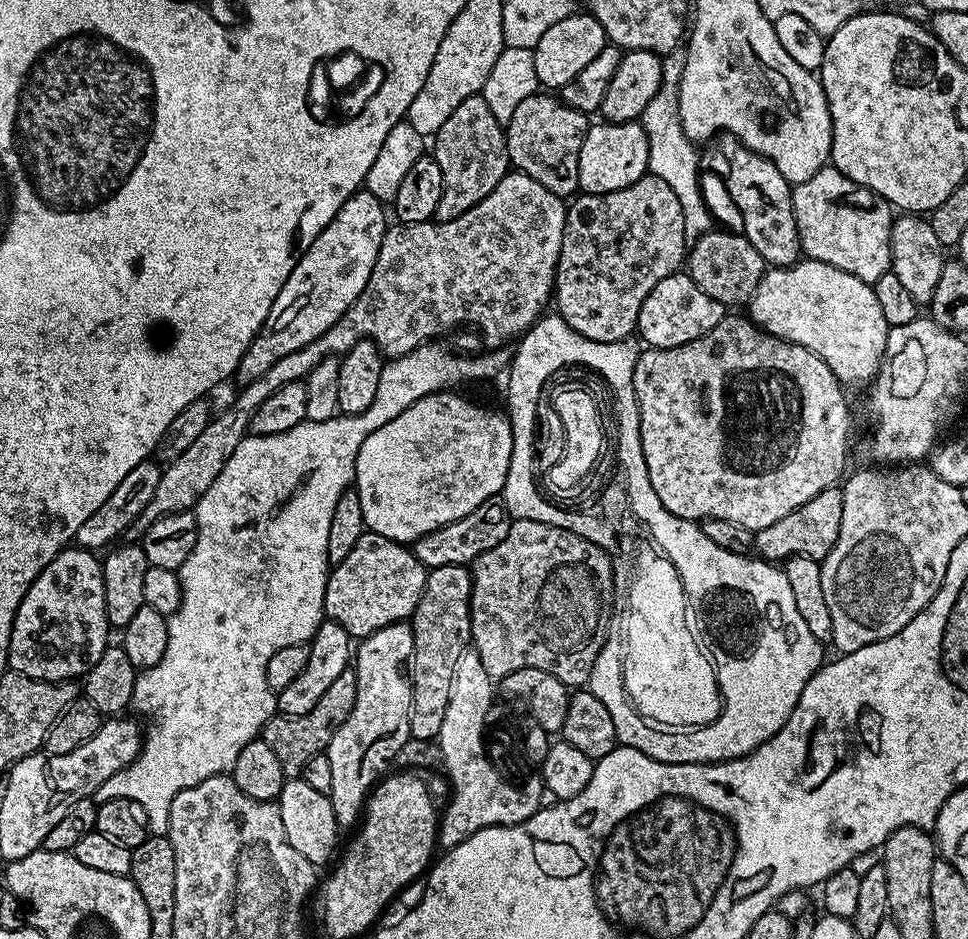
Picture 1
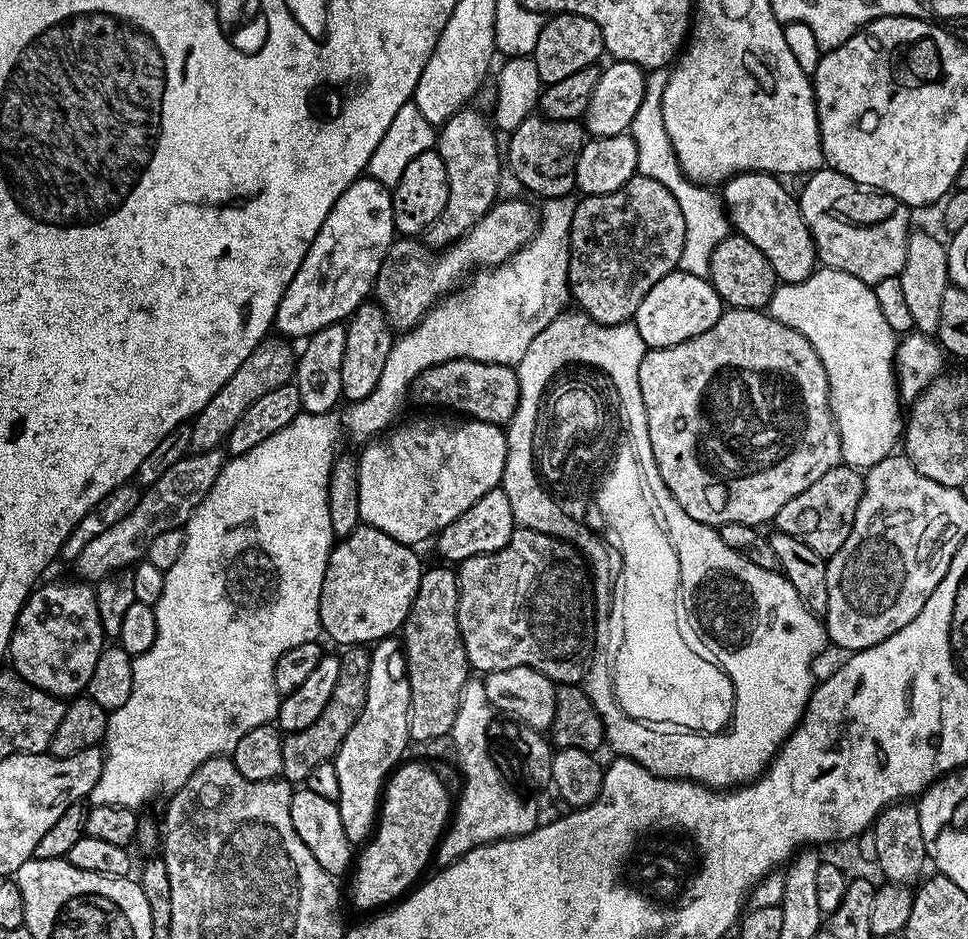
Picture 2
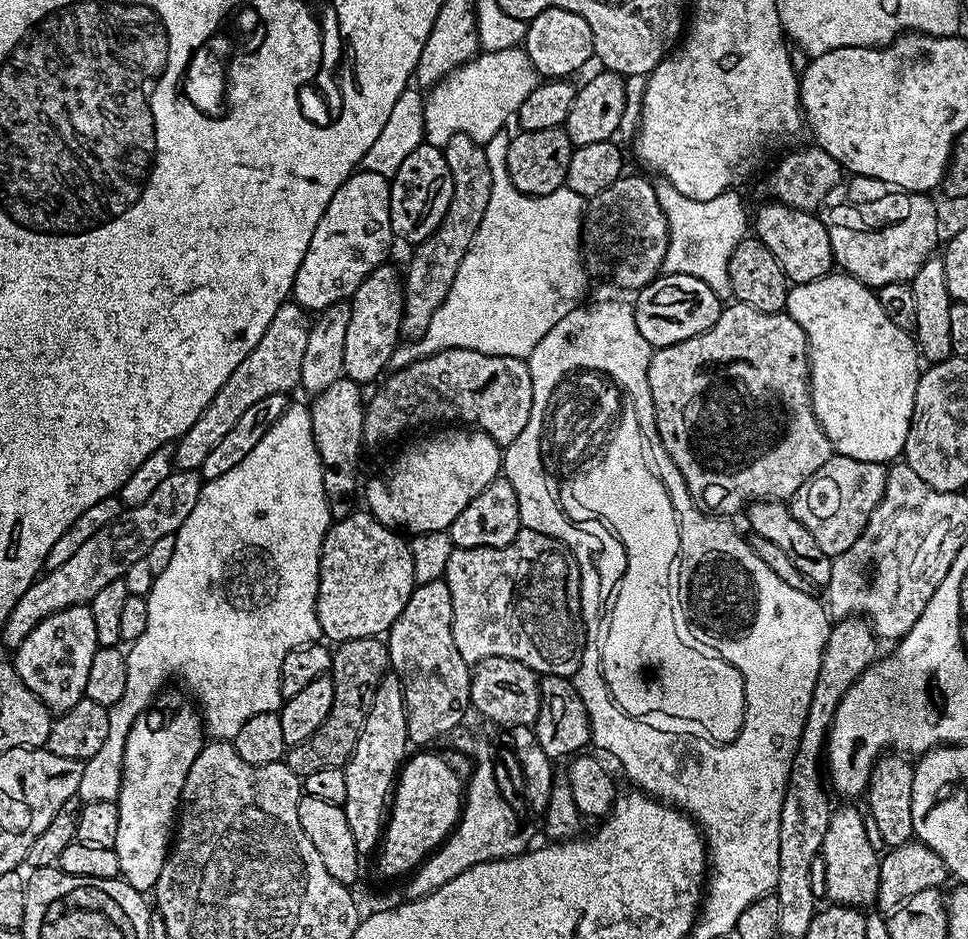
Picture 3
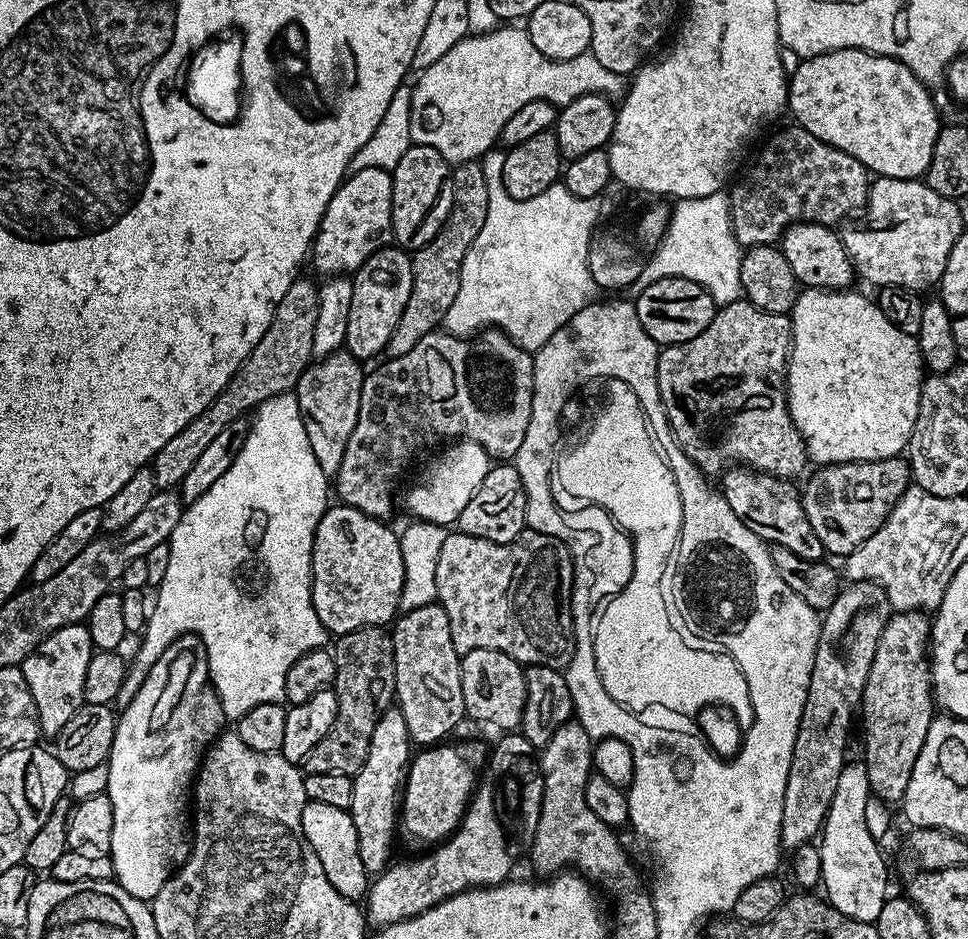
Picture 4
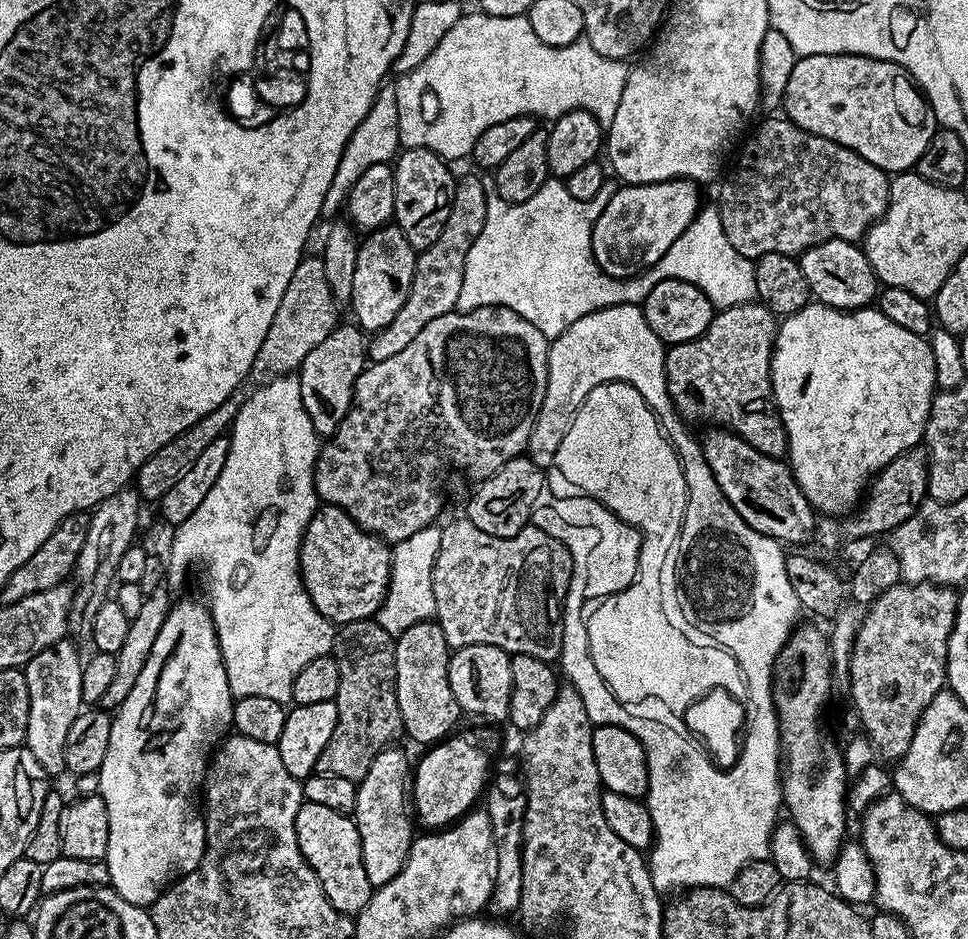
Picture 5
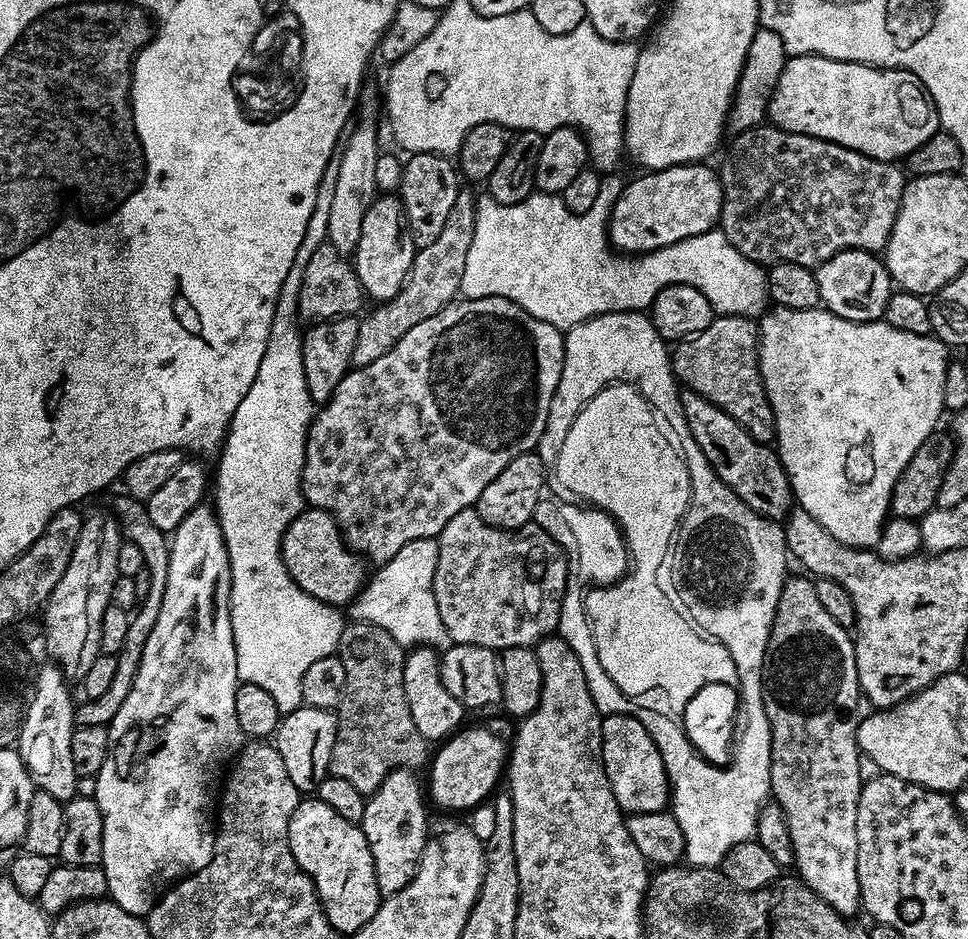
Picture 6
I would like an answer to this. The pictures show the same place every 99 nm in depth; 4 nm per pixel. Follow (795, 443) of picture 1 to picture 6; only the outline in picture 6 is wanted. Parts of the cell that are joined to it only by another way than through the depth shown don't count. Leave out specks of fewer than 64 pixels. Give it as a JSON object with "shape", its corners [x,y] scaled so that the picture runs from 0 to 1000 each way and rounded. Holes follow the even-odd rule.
{"shape":[[[741,335],[729,351],[701,363],[692,378],[694,397],[710,416],[719,417],[754,441],[783,471],[796,474],[801,470],[802,450],[785,401],[783,345],[778,338]]]}

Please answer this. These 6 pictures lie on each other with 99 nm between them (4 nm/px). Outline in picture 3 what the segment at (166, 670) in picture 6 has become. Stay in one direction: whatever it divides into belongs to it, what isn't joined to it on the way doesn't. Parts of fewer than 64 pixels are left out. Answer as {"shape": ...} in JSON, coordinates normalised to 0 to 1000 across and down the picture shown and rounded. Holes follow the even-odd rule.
{"shape":[[[186,750],[179,758],[146,758],[130,786],[128,823],[124,830],[124,847],[119,851],[122,858],[119,904],[124,933],[147,952],[160,947],[167,922],[174,916],[192,824],[196,824],[200,807],[205,807],[213,791],[209,764],[195,750]]]}

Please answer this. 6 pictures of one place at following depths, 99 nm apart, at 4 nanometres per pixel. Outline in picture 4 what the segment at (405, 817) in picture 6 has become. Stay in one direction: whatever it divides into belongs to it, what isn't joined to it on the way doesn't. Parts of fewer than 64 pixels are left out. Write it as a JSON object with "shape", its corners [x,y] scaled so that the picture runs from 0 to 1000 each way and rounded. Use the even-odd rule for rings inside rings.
{"shape":[[[411,752],[400,754],[390,765],[390,769],[386,773],[386,782],[382,782],[382,799],[378,803],[378,812],[364,827],[366,850],[362,864],[366,884],[370,884],[370,909],[374,913],[374,922],[378,922],[381,931],[396,929],[406,915],[405,898],[409,895],[409,882],[411,886],[411,862],[415,856],[415,836],[424,813],[421,797],[424,798],[424,789],[419,777],[419,765],[415,765],[415,756]]]}

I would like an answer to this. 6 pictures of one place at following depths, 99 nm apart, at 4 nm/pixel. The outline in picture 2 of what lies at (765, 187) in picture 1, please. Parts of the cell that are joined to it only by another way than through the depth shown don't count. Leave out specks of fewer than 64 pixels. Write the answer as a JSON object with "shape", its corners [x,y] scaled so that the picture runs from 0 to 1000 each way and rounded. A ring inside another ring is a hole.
{"shape":[[[763,183],[747,193],[746,212],[759,246],[791,271],[791,279],[795,279],[803,299],[819,302],[839,294],[845,274],[841,253],[829,232],[825,212],[805,195],[809,196],[795,183]]]}

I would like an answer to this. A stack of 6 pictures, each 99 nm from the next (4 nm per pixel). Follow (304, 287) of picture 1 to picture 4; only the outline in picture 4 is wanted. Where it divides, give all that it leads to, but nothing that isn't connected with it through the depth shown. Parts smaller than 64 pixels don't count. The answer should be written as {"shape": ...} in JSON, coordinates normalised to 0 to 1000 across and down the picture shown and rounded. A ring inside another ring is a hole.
{"shape":[[[378,180],[361,186],[351,201],[341,211],[337,228],[333,228],[331,243],[320,265],[320,281],[332,290],[332,295],[350,294],[367,291],[369,285],[393,264],[405,256],[405,185],[399,180]]]}

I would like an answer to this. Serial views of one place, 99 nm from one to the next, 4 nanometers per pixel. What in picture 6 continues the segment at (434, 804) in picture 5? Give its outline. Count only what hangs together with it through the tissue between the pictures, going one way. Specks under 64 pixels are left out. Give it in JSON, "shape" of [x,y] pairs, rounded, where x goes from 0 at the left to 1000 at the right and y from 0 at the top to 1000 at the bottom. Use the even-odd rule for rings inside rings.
{"shape":[[[503,774],[482,775],[472,778],[458,793],[460,797],[451,803],[450,810],[449,805],[445,810],[446,848],[459,860],[488,860],[498,855],[504,847],[509,847],[508,838],[523,818],[522,789],[510,786]]]}

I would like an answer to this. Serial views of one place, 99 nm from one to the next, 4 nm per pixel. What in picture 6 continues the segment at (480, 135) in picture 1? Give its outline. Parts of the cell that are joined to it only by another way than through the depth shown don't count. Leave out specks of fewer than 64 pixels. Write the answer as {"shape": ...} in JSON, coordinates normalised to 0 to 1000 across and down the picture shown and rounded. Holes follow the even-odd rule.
{"shape":[[[477,202],[469,211],[469,219],[461,231],[461,241],[457,241],[457,249],[444,258],[444,262],[433,265],[424,288],[417,297],[415,309],[407,313],[407,317],[389,323],[380,338],[375,338],[370,347],[370,364],[366,368],[364,392],[377,392],[382,386],[395,381],[415,356],[419,356],[432,343],[440,343],[440,339],[448,339],[452,330],[468,323],[475,315],[477,288],[481,288],[481,271],[486,266],[486,258],[490,258],[490,236],[492,235],[491,208]]]}

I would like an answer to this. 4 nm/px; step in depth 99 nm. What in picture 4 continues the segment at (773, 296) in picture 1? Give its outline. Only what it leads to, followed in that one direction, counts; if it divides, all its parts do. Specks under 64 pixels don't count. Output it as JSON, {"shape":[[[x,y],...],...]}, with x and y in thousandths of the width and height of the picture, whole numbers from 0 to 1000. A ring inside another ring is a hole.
{"shape":[[[831,307],[817,330],[818,342],[818,374],[814,377],[814,436],[820,454],[831,468],[835,476],[835,488],[840,495],[877,494],[883,490],[910,490],[920,486],[929,486],[937,478],[938,469],[942,465],[944,449],[948,445],[950,436],[950,413],[957,404],[955,382],[945,358],[932,356],[915,334],[911,334],[908,323],[904,318],[896,319],[885,309],[856,309],[853,307]]]}

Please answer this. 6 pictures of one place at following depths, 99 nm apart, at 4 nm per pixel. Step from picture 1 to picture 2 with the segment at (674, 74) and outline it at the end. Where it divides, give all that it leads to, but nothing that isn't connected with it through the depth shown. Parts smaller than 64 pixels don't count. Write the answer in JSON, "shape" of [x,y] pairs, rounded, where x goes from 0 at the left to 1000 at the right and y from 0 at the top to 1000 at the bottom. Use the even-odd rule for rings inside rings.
{"shape":[[[675,72],[668,78],[667,100],[663,100],[663,113],[655,121],[655,130],[651,144],[655,155],[661,162],[662,171],[669,170],[667,186],[676,190],[676,194],[684,194],[692,207],[700,215],[700,224],[705,224],[705,236],[709,236],[709,258],[705,266],[701,289],[718,294],[730,295],[733,288],[733,275],[742,262],[754,250],[754,231],[748,220],[747,212],[740,209],[735,199],[719,195],[707,186],[696,164],[696,155],[692,151],[692,143],[688,143],[688,130],[684,130],[684,96],[688,96],[690,72]]]}

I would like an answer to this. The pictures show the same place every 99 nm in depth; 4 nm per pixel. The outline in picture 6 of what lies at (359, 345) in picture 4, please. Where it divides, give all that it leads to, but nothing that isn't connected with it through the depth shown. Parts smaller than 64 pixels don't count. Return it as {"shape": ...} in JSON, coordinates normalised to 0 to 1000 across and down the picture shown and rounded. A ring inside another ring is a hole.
{"shape":[[[389,208],[378,224],[378,232],[374,232],[374,249],[370,252],[370,262],[366,269],[368,295],[377,316],[384,322],[407,317],[407,313],[415,309],[417,297],[431,267],[430,259],[424,253],[419,224],[412,208]]]}

